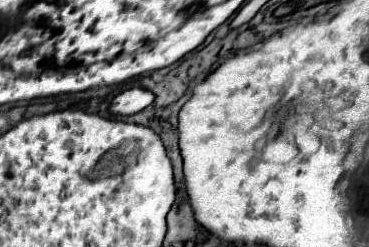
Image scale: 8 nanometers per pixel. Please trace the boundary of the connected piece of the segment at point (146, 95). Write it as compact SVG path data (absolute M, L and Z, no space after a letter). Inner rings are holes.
M141 87L125 89L123 93L119 93L113 99L111 113L115 113L115 115L133 115L133 113L139 113L145 107L149 107L153 101L155 101L155 95L149 89L141 89Z

